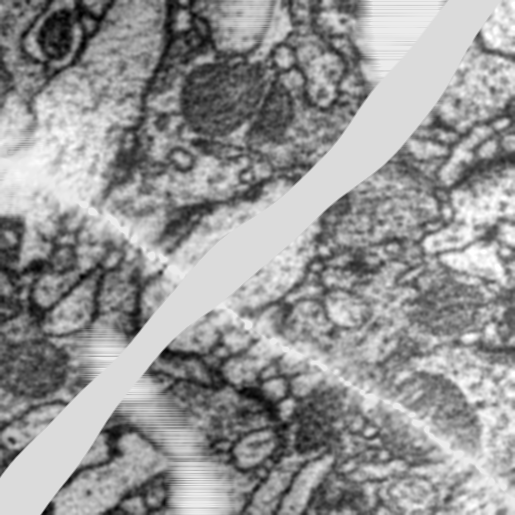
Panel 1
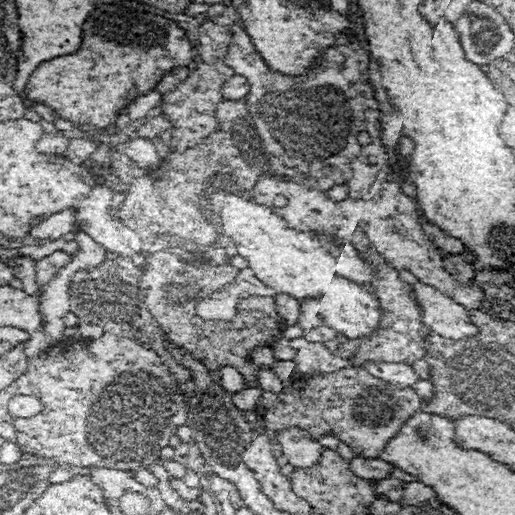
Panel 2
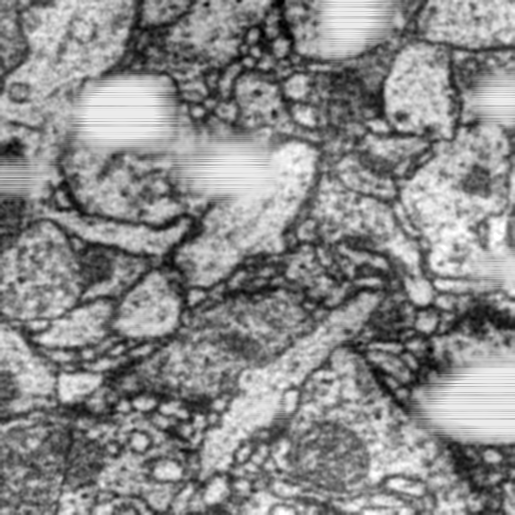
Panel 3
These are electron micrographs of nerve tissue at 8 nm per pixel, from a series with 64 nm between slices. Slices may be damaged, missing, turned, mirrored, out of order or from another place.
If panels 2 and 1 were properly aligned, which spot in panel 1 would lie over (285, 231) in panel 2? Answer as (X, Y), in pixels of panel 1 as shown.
(239, 204)

